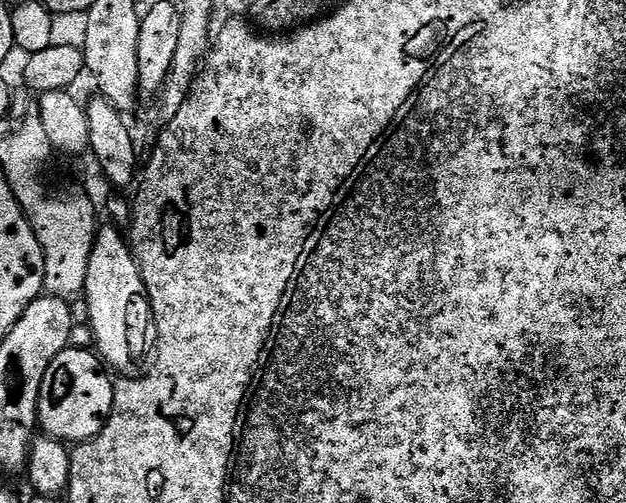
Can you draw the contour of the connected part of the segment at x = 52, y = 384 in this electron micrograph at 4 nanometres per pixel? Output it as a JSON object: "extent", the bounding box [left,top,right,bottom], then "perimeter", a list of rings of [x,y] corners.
{"extent":[38,347,115,443],"perimeter":[[[75,347],[60,351],[48,367],[40,387],[38,423],[41,432],[63,443],[91,441],[100,435],[114,406],[115,382],[110,381],[109,376],[97,352],[90,350],[89,353]]]}

